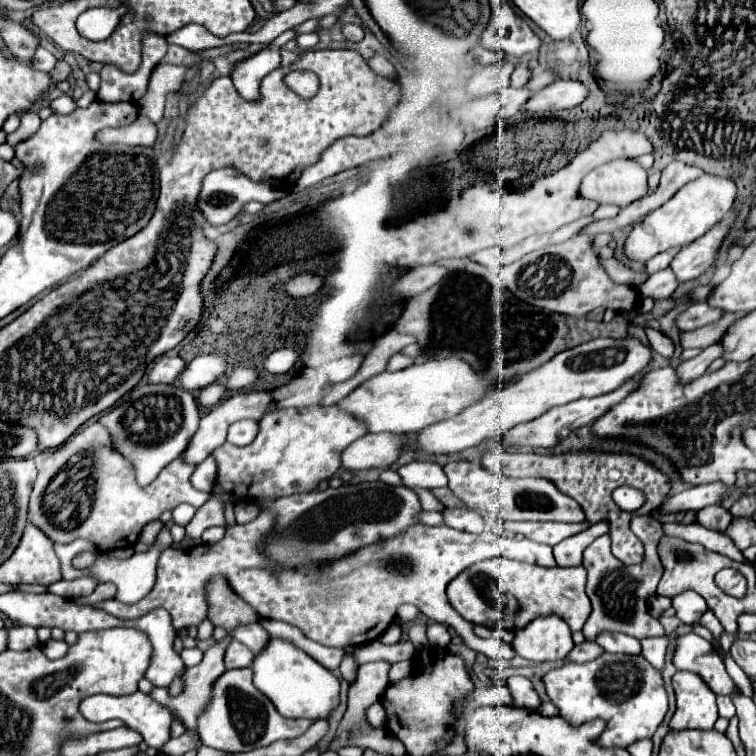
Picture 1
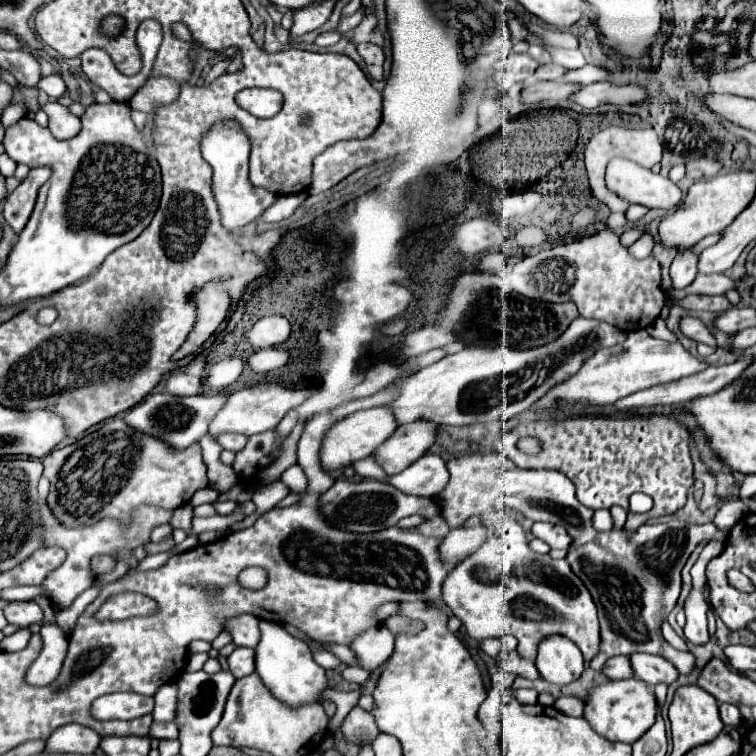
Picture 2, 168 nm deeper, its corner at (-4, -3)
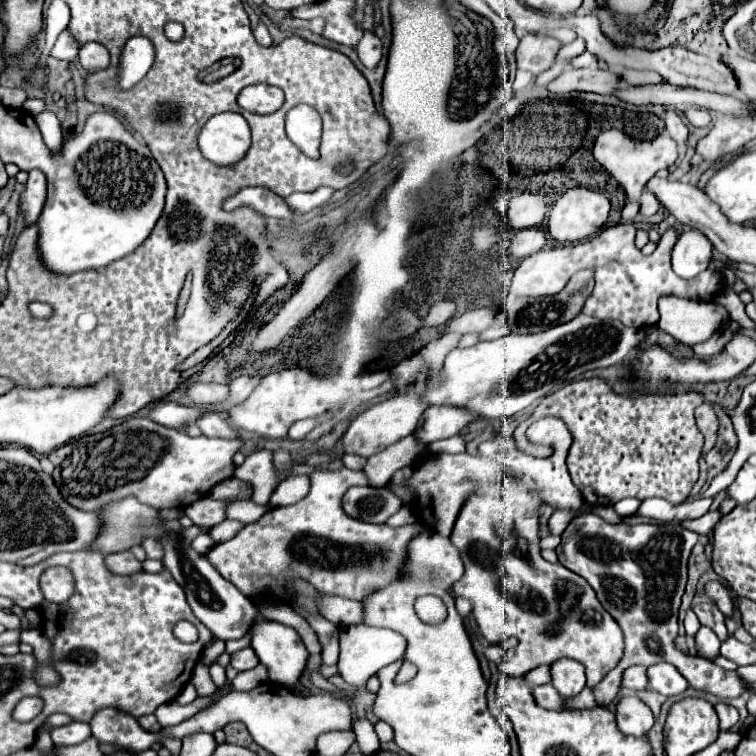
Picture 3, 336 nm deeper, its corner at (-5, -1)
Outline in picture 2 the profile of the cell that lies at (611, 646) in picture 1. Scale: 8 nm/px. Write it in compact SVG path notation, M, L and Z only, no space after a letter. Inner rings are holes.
M631 653L629 661L633 665L635 675L647 681L649 685L657 685L659 681L671 683L677 679L677 669L663 657L649 655L649 653Z

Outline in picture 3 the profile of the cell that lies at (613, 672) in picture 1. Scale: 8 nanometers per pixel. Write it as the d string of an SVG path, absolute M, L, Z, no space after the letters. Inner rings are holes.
M622 697L616 705L616 723L620 723L620 731L624 735L644 737L654 725L654 717L650 707L638 697Z

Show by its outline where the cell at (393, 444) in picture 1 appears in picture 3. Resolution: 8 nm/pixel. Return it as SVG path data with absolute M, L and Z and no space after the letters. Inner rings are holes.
M432 405L426 409L426 415L422 417L422 427L418 427L416 437L424 445L430 445L432 441L458 435L466 425L470 425L476 419L478 417L466 407Z

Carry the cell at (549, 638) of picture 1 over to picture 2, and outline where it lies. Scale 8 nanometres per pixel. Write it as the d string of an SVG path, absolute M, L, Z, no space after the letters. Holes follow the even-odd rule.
M547 635L537 647L535 667L549 683L567 685L581 675L583 655L567 637Z

